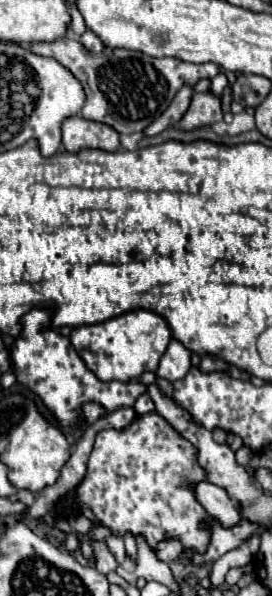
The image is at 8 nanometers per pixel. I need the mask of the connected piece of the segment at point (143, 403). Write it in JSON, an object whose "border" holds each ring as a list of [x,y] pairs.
{"border":[[[145,393],[145,395],[141,395],[141,397],[137,399],[135,411],[137,411],[137,415],[147,415],[147,413],[153,413],[153,411],[155,411],[155,405],[153,405],[149,393]]]}

